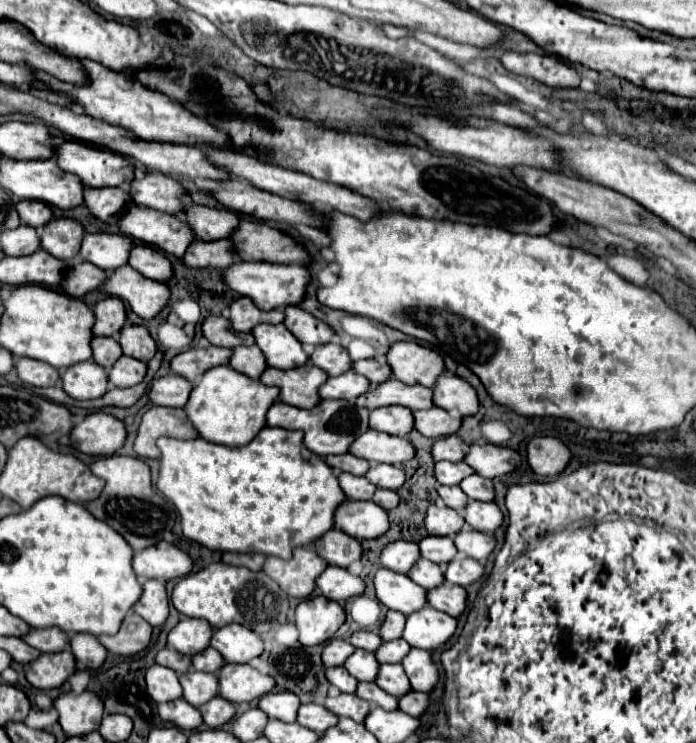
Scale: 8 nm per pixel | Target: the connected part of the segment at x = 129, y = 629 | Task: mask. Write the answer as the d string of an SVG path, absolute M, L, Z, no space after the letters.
M133 611L125 617L117 635L101 635L99 643L115 655L135 655L147 649L151 641L151 625L137 617Z

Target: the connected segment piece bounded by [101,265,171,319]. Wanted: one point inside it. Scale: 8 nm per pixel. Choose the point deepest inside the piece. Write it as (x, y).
(146, 297)

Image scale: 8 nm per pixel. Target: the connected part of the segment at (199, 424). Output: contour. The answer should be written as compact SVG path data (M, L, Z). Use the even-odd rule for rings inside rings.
M219 365L209 369L193 387L185 413L203 439L219 445L241 447L251 443L251 439L265 427L265 415L277 397L279 387L267 387L261 381L253 381L247 375L233 371L229 365Z

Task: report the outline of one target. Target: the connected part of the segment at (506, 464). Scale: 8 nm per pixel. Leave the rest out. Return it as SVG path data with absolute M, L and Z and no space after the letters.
M471 445L465 463L471 465L477 475L493 479L511 473L521 465L521 457L517 451L509 447L497 447L497 445Z

